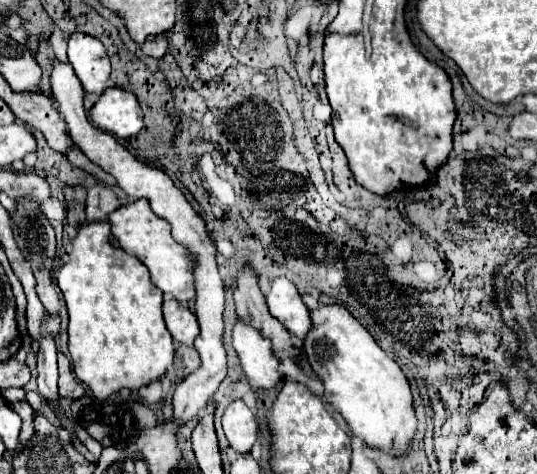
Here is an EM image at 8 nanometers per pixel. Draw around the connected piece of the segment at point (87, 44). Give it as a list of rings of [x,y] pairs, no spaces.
[[[74,32],[68,38],[68,62],[72,64],[86,92],[100,96],[106,90],[106,82],[110,78],[110,60],[100,40]]]

